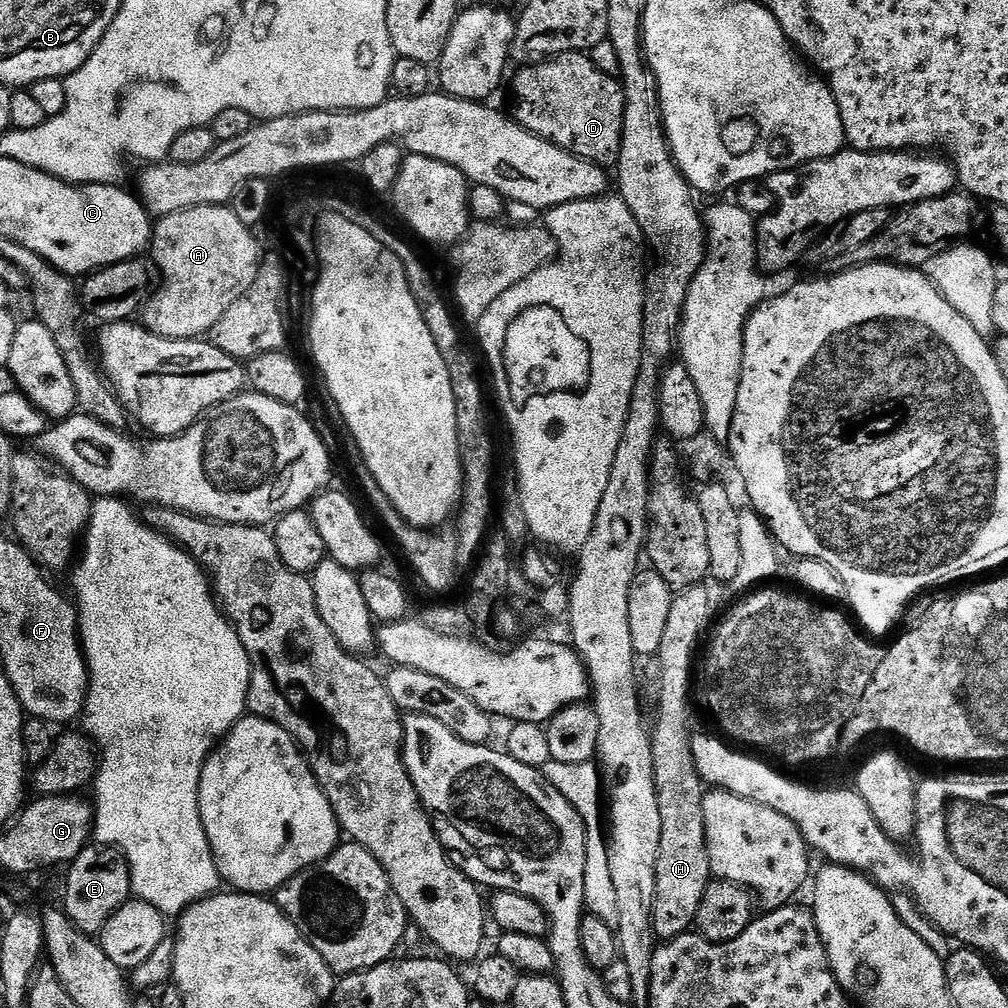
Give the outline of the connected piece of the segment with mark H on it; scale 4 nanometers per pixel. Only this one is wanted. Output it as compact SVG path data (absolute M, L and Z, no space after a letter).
M703 583L693 584L691 588L673 595L670 618L666 618L666 630L662 633L662 646L658 653L660 701L656 704L656 725L651 725L650 735L662 832L656 859L652 932L664 942L684 935L695 925L698 906L702 906L702 894L706 894L706 886L713 879L704 817L706 785L696 769L692 736L688 732L688 687L694 684L692 659L696 656L700 635L704 631L707 633L713 623L712 596L704 587Z

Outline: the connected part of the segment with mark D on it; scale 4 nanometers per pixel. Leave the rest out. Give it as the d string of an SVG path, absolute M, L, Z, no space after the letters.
M563 52L519 71L512 80L515 123L583 160L601 166L619 161L624 90L617 77L602 74L591 55L583 52Z

